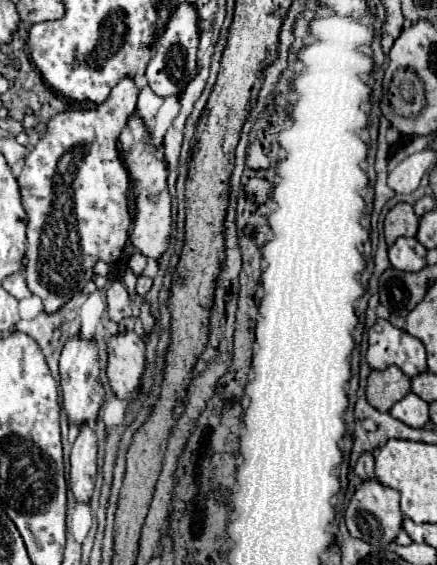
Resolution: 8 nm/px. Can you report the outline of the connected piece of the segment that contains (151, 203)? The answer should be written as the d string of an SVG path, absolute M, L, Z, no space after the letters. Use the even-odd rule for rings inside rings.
M131 120L129 122L131 132L135 136L133 148L125 154L125 162L129 168L129 174L133 180L139 180L137 184L137 214L133 228L129 232L129 238L137 252L141 252L147 258L159 260L163 252L169 246L169 236L171 236L171 196L167 190L167 168L165 160L157 160L157 148L151 142L151 136L145 132L145 126L141 120Z

